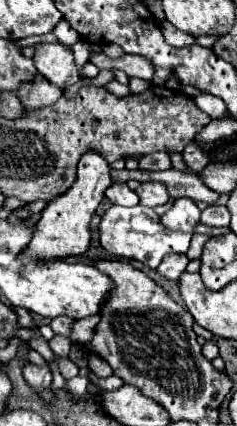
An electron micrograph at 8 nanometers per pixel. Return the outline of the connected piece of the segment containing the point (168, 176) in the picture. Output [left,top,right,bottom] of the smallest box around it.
[113,169,219,205]

